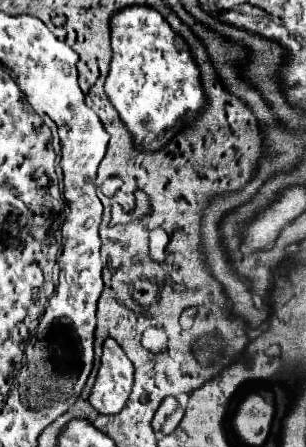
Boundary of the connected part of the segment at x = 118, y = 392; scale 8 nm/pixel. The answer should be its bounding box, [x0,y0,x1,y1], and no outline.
[88,338,134,416]

